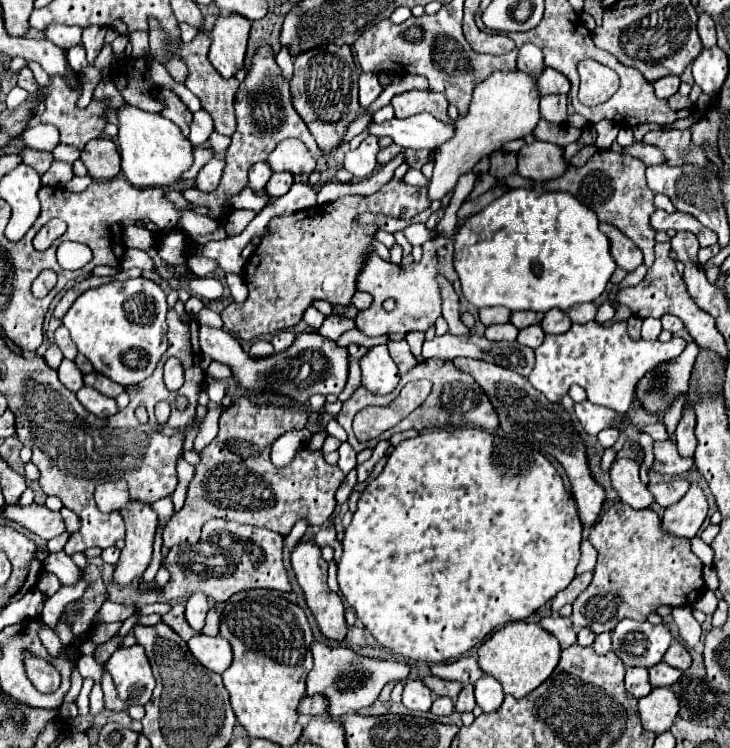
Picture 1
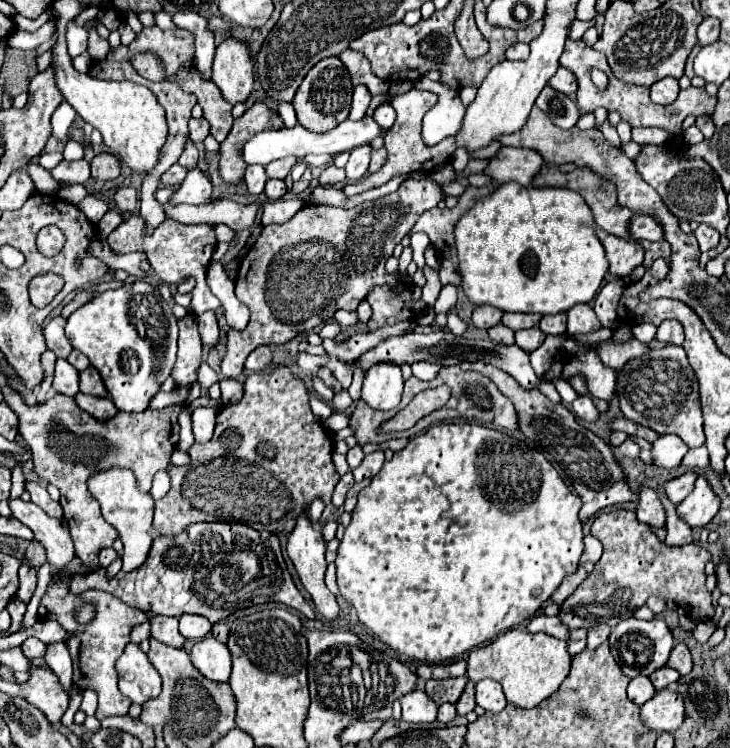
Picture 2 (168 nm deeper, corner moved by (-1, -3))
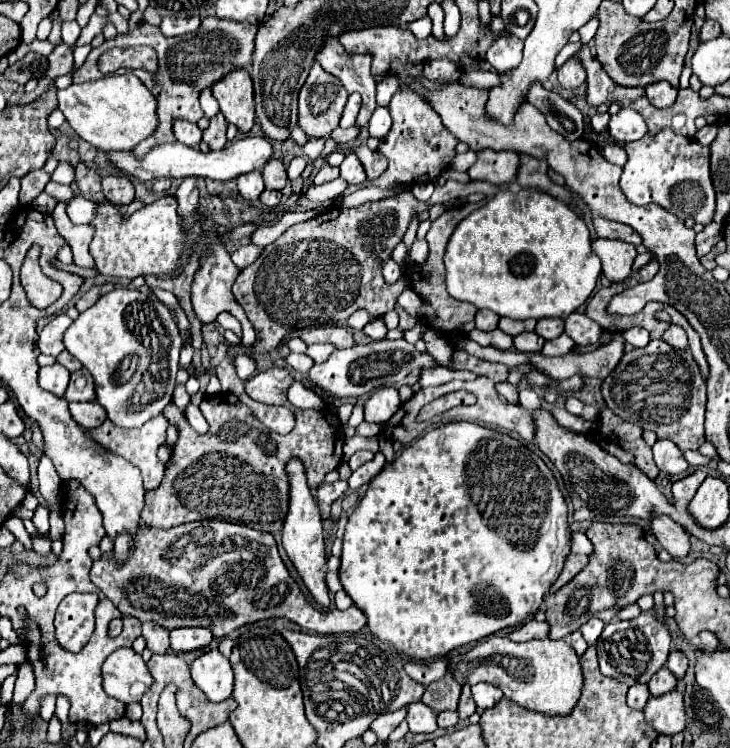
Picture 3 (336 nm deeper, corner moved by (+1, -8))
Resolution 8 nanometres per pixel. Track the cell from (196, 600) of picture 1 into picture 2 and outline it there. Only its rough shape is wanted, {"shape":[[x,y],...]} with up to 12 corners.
{"shape":[[183,613],[179,631],[185,639],[209,635],[203,615]]}

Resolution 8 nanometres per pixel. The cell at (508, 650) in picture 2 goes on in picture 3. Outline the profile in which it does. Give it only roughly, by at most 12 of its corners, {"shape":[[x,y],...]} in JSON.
{"shape":[[489,636],[449,658],[459,684],[491,682],[545,716],[583,688],[565,640]]}

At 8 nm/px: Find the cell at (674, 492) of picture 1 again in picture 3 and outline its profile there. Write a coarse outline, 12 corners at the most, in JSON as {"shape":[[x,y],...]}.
{"shape":[[705,470],[677,480],[673,484],[673,498],[689,502],[701,482],[707,478]]}

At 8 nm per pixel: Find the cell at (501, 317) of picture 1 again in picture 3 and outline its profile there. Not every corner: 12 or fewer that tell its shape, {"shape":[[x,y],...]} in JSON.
{"shape":[[477,310],[475,326],[479,330],[497,328],[495,312]]}

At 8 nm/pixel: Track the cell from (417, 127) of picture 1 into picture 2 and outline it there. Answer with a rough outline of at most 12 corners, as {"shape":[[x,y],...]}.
{"shape":[[373,117],[347,119],[329,133],[261,131],[243,147],[249,165],[309,153],[343,153],[385,137]]}

